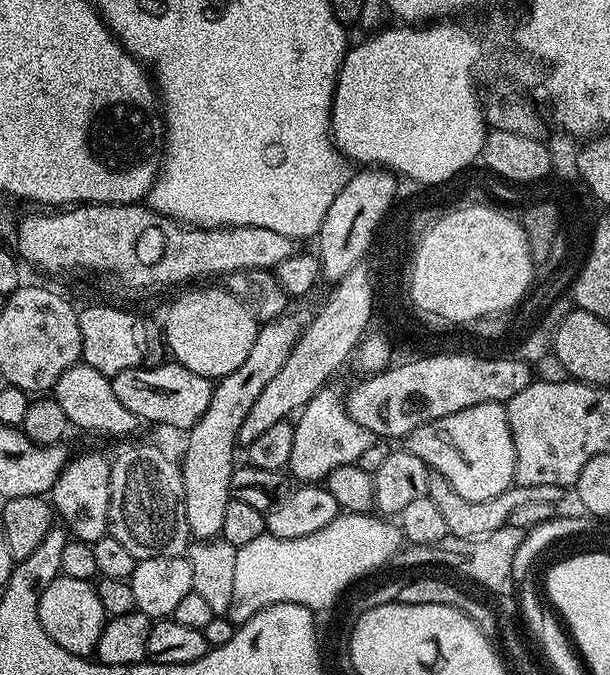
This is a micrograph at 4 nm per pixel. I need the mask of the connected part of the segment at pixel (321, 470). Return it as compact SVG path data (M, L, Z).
M326 386L298 413L294 424L294 447L290 449L287 471L293 472L300 482L323 481L330 470L360 461L373 442L372 432L358 426L358 422L350 418L345 397L339 396L332 386Z

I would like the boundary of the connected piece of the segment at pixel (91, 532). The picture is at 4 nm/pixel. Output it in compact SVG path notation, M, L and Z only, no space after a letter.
M100 452L73 455L60 471L60 479L50 493L50 500L59 519L61 516L65 520L63 523L67 531L75 539L93 544L98 538L108 535L108 483L111 473L109 457L104 457Z

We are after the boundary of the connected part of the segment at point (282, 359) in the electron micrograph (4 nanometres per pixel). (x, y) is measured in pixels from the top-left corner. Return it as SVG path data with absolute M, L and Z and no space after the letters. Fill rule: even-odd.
M287 316L267 321L257 331L254 346L250 346L250 354L246 354L246 362L242 362L238 370L215 381L206 414L198 418L195 426L187 429L188 441L184 444L184 460L179 461L179 466L184 483L188 531L197 541L215 541L220 536L222 517L226 514L230 499L230 478L234 467L232 451L237 451L238 448L238 430L242 422L246 422L250 406L258 402L258 394L262 394L263 388L273 380L274 374L278 374L278 370L286 366L286 358L290 358L290 350L294 350L305 327L305 317Z

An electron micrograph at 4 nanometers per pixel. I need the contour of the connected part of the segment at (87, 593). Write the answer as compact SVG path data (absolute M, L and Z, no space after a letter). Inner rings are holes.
M62 575L56 576L54 582L50 582L50 586L46 586L46 590L41 592L38 618L46 634L51 640L58 642L58 646L62 646L70 654L85 658L95 653L98 638L106 623L102 602L98 602L95 583Z

